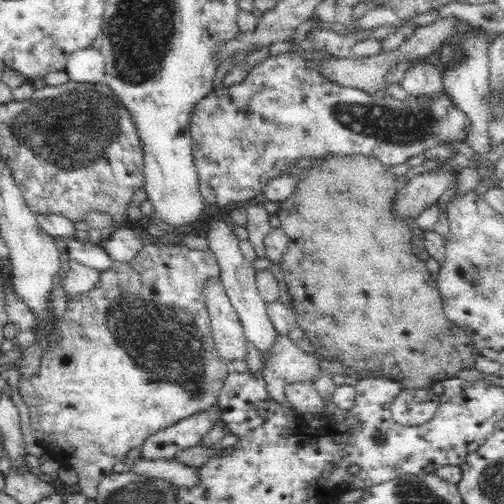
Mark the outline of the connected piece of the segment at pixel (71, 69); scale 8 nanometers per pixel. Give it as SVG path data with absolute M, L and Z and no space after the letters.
M93 47L76 50L67 58L65 72L77 83L102 83L105 80L105 63L102 53Z

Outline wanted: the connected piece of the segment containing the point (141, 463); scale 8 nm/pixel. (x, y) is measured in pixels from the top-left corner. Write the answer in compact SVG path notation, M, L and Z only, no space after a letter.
M140 456L132 464L130 471L146 478L165 480L173 485L188 486L196 484L196 467L178 462L175 458L156 458L150 460Z

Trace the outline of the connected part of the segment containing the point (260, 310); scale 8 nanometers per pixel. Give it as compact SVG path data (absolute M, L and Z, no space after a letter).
M216 218L216 220L211 219L206 228L208 228L206 234L208 234L209 249L215 254L217 259L223 288L230 303L232 303L236 313L238 313L245 341L252 343L259 352L268 352L277 338L277 333L267 315L267 306L258 293L253 265L240 253L239 239L234 234L233 224L228 220L225 222L220 220L220 218Z

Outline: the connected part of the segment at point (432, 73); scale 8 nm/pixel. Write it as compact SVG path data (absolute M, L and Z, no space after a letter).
M422 60L407 68L399 85L411 96L432 96L443 88L442 75L434 64Z

